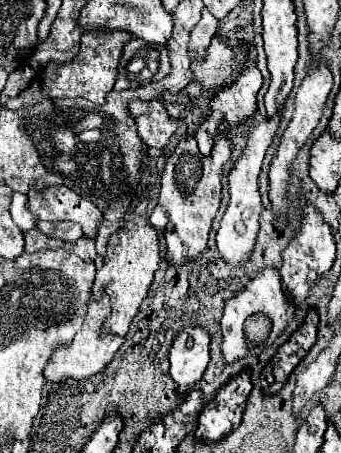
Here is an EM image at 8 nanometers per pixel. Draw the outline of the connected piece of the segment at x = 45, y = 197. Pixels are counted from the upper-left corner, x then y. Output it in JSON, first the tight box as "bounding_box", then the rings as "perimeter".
{"bounding_box":[28,186,102,238],"perimeter":[[[54,186],[44,192],[30,190],[28,208],[38,216],[38,220],[78,222],[84,234],[90,234],[92,238],[102,224],[102,212],[92,202],[80,198],[74,190],[66,186]]]}

